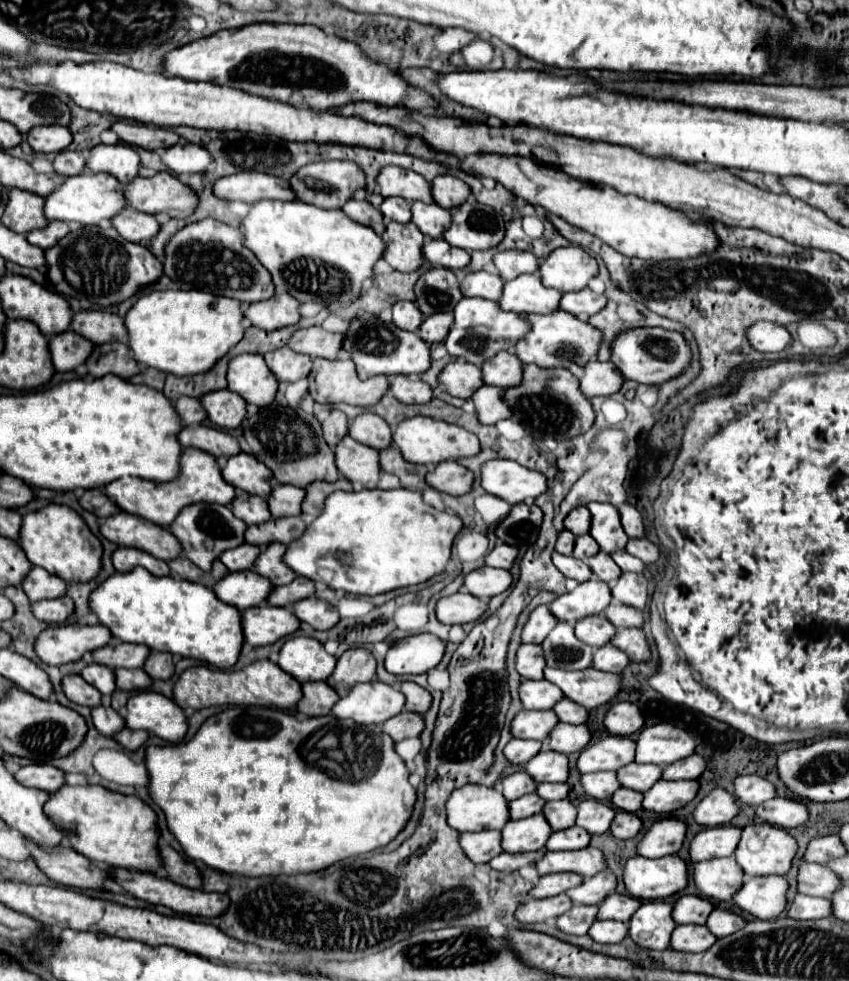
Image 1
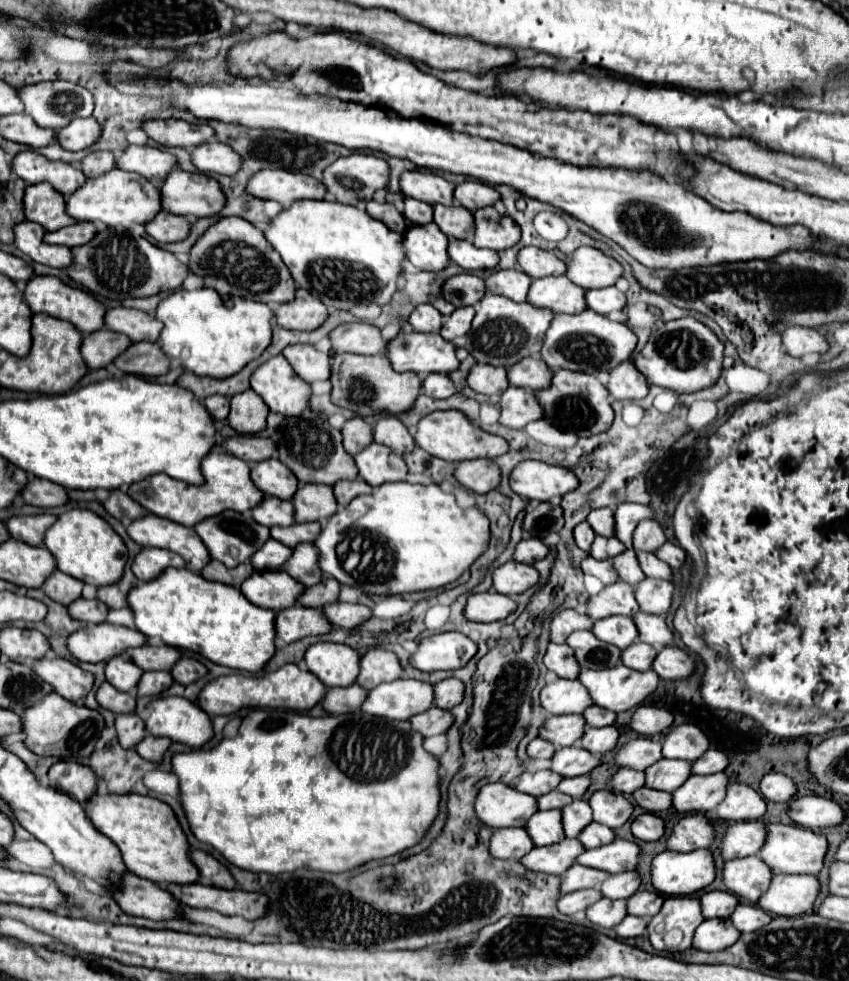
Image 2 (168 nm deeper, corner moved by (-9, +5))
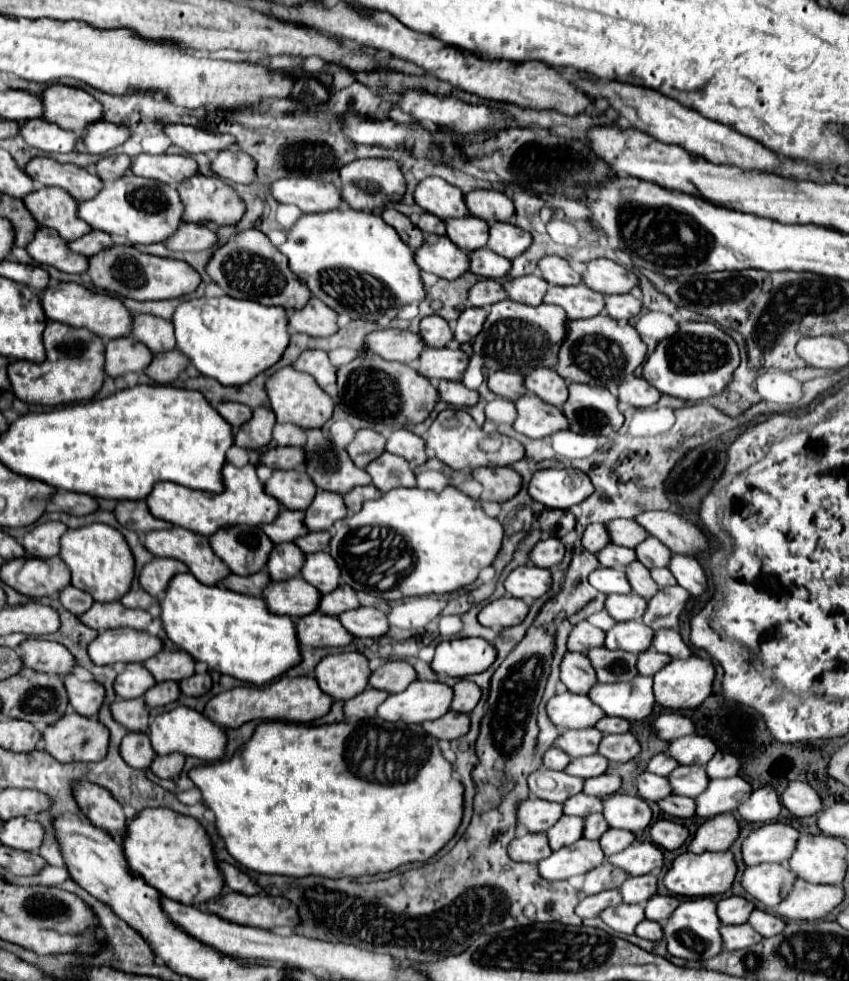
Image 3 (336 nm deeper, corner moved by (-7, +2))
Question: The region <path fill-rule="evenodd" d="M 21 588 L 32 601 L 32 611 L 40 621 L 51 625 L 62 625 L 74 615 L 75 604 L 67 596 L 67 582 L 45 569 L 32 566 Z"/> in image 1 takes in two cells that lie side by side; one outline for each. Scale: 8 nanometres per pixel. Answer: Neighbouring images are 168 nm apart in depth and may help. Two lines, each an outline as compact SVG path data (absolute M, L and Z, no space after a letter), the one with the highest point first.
M32 566L21 588L32 602L59 599L67 594L68 584L45 569Z
M66 594L59 599L32 602L31 608L40 621L51 625L62 625L74 615L75 604Z

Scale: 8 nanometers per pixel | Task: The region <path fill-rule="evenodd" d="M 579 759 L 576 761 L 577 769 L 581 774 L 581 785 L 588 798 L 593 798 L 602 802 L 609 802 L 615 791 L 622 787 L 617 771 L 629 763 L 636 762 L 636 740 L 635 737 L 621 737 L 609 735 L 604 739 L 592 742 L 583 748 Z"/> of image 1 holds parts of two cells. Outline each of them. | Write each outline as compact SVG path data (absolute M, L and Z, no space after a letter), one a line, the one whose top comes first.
M609 735L604 739L592 742L583 748L576 761L580 774L601 771L618 771L629 763L636 762L635 737Z
M616 771L581 774L581 785L588 798L609 802L615 791L622 787Z

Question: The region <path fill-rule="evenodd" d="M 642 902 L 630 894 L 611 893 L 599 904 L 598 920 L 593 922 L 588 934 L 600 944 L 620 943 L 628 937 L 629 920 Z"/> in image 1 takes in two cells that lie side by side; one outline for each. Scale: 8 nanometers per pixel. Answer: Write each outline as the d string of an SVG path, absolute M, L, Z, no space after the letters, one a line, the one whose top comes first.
M611 893L599 904L598 920L620 921L620 923L628 924L631 916L641 907L642 902L630 894Z
M596 920L588 934L600 944L617 944L628 937L628 924L612 920Z

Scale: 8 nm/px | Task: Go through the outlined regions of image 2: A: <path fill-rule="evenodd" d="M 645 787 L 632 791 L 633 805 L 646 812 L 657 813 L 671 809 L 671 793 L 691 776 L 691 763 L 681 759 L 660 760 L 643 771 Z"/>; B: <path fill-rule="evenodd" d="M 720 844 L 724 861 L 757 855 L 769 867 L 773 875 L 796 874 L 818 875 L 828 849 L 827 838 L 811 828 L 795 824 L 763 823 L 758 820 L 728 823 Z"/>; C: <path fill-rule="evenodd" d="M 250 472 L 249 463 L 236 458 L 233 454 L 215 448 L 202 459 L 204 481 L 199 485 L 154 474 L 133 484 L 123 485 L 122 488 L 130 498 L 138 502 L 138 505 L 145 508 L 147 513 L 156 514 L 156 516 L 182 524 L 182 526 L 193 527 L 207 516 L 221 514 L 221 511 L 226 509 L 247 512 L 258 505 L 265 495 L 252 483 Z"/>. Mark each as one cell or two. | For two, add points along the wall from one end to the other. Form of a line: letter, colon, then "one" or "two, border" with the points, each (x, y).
A: two, border (645, 787), (662, 789), (670, 793)
B: two, border (765, 823), (764, 840), (757, 854)
C: one

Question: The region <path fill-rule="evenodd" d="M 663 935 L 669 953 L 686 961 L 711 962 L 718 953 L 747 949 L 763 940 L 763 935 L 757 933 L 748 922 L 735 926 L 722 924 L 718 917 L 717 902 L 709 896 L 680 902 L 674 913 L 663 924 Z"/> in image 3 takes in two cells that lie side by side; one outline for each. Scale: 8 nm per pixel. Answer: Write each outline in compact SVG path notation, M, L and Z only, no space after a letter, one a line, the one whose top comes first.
M709 896L688 899L688 901L680 902L674 913L663 924L663 938L673 957L686 959L686 961L709 960L711 962L718 953L725 953L725 945L720 934L721 926L722 921L718 917L717 902Z
M748 922L735 926L722 924L720 934L725 945L725 953L747 949L763 940L763 935L757 933Z

